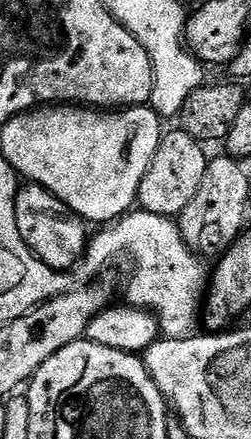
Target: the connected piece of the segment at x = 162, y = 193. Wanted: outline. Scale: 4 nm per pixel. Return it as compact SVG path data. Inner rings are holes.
M181 128L163 133L162 142L156 148L156 156L152 156L152 164L148 172L144 172L144 180L140 180L137 205L156 216L177 219L192 204L192 196L200 192L200 184L204 184L204 172L208 154L205 154L203 143L197 142L188 132Z

